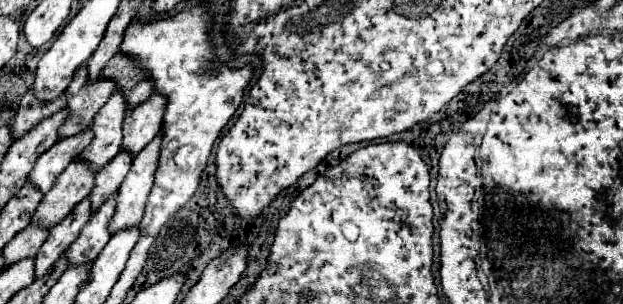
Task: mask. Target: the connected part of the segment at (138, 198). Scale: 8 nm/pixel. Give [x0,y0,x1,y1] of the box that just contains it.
[110,132,164,234]

